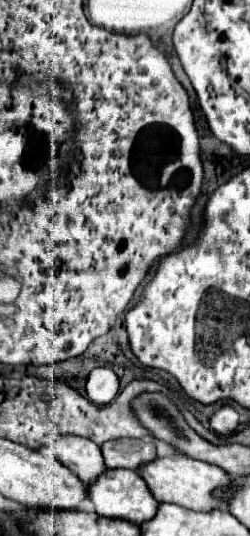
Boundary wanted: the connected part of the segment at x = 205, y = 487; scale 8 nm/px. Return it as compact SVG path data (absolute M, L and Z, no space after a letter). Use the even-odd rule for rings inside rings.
M175 454L175 456L167 456L167 458L155 458L151 462L145 462L137 468L137 472L143 476L143 480L147 482L151 494L155 500L159 502L173 502L179 506L185 506L189 510L213 510L219 508L219 502L213 498L213 490L217 486L227 486L231 476L221 470L219 466L183 456L183 454Z

